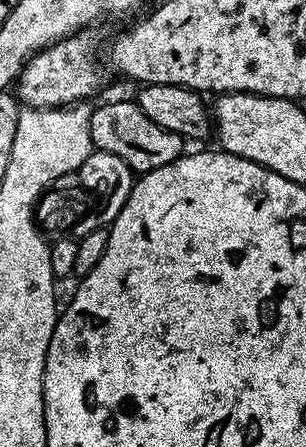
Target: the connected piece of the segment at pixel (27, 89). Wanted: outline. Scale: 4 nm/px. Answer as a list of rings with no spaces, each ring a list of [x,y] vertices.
[[[87,34],[72,35],[44,51],[39,51],[25,63],[18,80],[18,99],[30,107],[66,107],[91,100],[100,87],[104,71],[96,60],[96,51]]]

